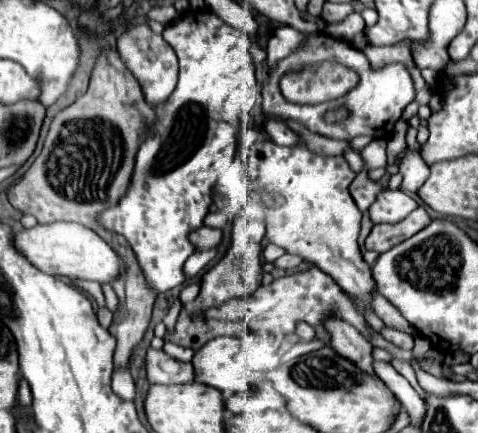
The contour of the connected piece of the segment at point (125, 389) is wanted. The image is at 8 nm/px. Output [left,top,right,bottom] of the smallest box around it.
[112,368,134,400]

